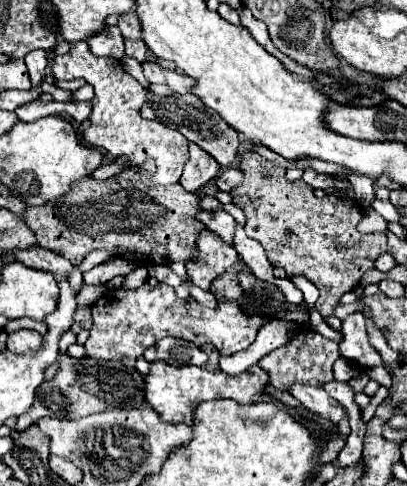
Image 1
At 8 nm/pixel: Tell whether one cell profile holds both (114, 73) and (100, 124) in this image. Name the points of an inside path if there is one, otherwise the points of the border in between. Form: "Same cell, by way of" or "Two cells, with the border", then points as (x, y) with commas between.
Same cell, by way of (97, 117)

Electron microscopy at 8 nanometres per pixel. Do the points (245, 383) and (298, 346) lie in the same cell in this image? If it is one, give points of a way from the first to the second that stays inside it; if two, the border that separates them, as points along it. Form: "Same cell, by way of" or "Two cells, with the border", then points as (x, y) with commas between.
Two cells, with the border (258, 364), (265, 371), (267, 371), (267, 373), (269, 373), (270, 383)

